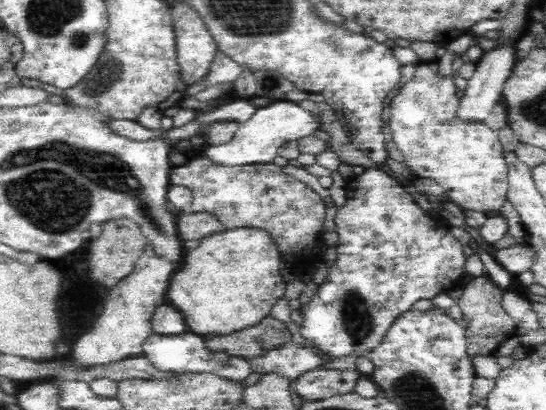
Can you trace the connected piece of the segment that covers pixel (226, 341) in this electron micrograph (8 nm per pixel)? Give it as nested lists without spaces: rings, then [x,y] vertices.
[[[267,315],[259,324],[229,336],[206,337],[203,343],[211,354],[254,359],[271,349],[293,343],[293,334],[285,322]]]

